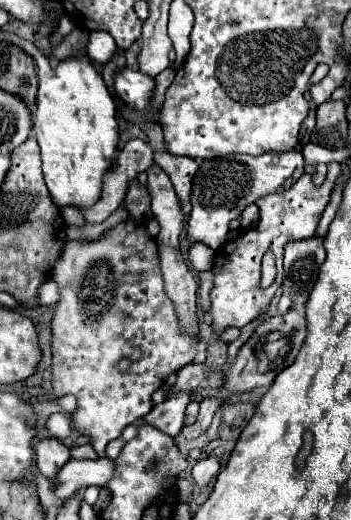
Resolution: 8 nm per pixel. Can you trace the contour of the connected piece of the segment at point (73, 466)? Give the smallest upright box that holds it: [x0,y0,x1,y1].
[51,456,115,500]

